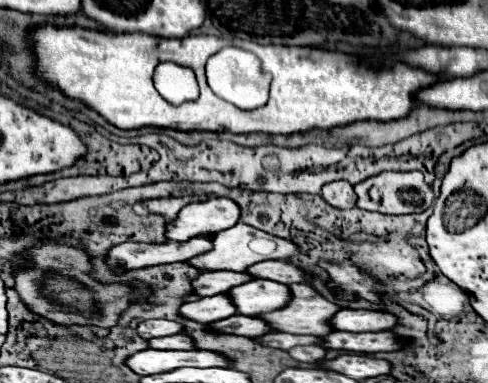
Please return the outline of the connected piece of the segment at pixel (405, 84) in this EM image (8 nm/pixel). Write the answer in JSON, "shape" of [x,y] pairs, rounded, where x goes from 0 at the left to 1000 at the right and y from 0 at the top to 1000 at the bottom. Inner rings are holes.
{"shape":[[[92,65],[59,86],[68,107],[68,128],[76,144],[76,175],[92,211],[121,227],[137,253],[162,258],[191,279],[203,300],[211,300],[227,326],[244,337],[285,337],[297,326],[309,332],[350,332],[367,342],[473,342],[473,347],[547,347],[547,352],[600,352],[629,347],[641,337],[686,337],[707,332],[732,316],[809,316],[834,305],[855,274],[855,243],[871,227],[883,227],[891,211],[904,211],[895,196],[875,196],[859,175],[830,175],[830,164],[814,164],[814,175],[797,175],[797,185],[764,185],[764,175],[748,175],[748,164],[723,164],[723,144],[703,133],[674,133],[658,123],[596,123],[596,117],[531,117],[523,107],[492,102],[494,128],[531,149],[535,175],[557,196],[555,253],[551,269],[518,285],[494,290],[490,279],[465,269],[445,253],[420,206],[420,159],[461,123],[461,102],[432,91],[383,91],[371,102],[338,102],[314,97],[297,86],[211,86],[166,70],[109,70]],[[334,159],[355,159],[375,175],[387,175],[404,196],[408,217],[408,258],[375,274],[350,274],[338,264],[318,222],[314,191],[318,175]]]}

